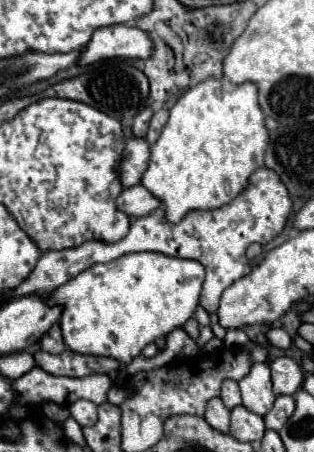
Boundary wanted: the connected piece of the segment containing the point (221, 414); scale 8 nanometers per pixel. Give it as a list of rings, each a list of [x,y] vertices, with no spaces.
[[[213,398],[207,404],[205,410],[205,420],[211,424],[211,428],[227,434],[229,432],[229,410],[225,408],[225,404],[221,402],[221,398]]]

